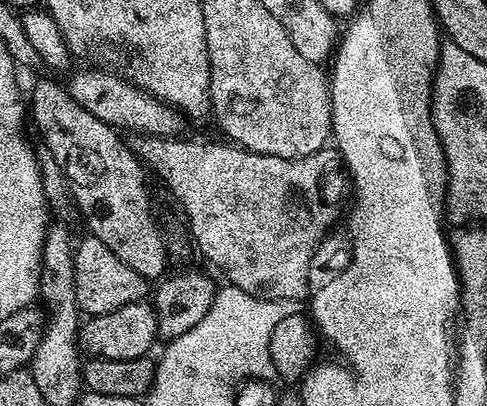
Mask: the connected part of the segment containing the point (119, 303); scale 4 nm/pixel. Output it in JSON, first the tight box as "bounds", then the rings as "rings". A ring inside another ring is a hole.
{"bounds":[74,234,149,317],"rings":[[[84,234],[84,239],[74,244],[74,263],[75,263],[75,287],[76,287],[76,305],[84,316],[90,317],[100,315],[101,313],[113,313],[113,309],[121,309],[123,305],[130,303],[138,303],[144,298],[143,295],[149,291],[148,280],[141,277],[141,273],[129,269],[129,265],[125,265],[125,261],[121,261],[121,257],[117,257],[117,253],[113,253],[113,249],[109,249],[109,245],[105,245],[95,235]]]}

